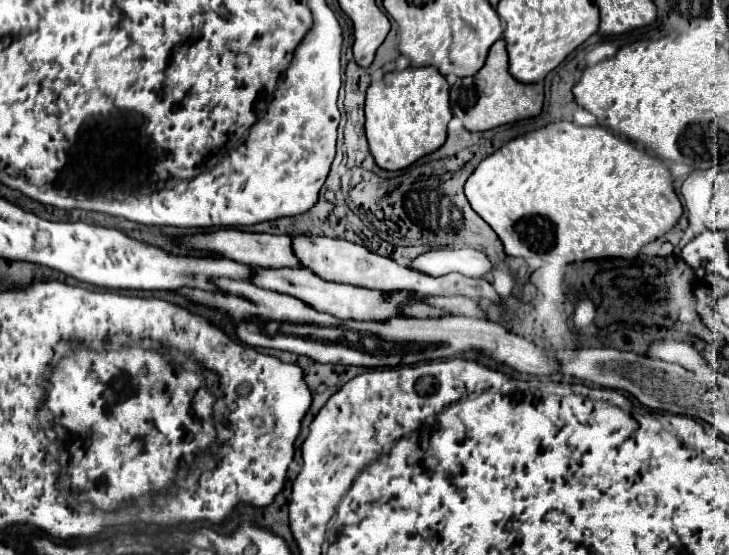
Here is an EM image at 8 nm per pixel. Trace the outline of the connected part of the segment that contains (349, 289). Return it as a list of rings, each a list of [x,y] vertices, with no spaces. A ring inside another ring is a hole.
[[[252,267],[252,275],[248,281],[262,289],[298,297],[318,311],[334,313],[334,317],[358,319],[358,321],[386,321],[386,317],[400,317],[400,307],[410,299],[410,295],[398,293],[398,291],[386,295],[382,291],[374,291],[374,289],[366,289],[366,287],[324,281],[324,279],[316,277],[314,273],[310,273],[310,269],[298,269],[298,267],[280,267],[280,269]]]

